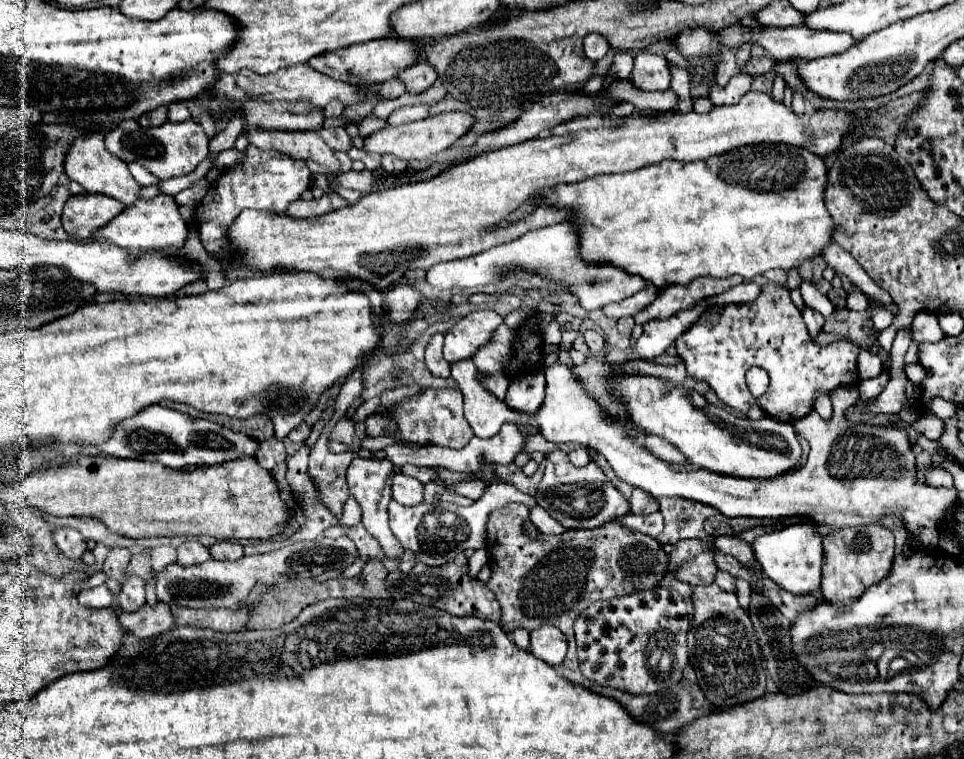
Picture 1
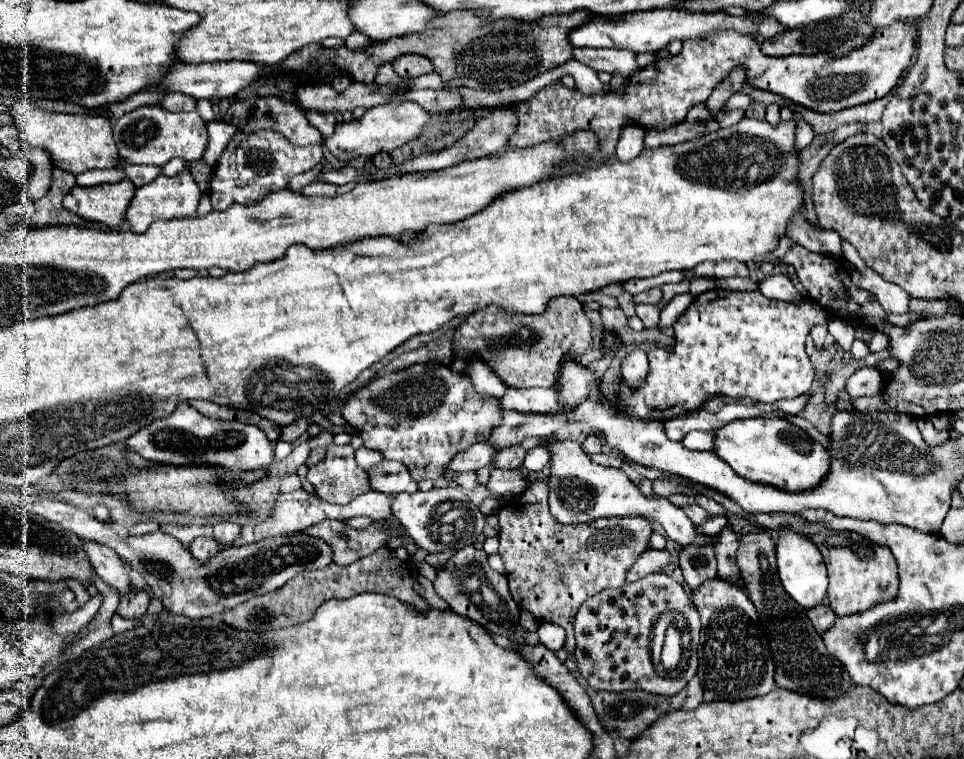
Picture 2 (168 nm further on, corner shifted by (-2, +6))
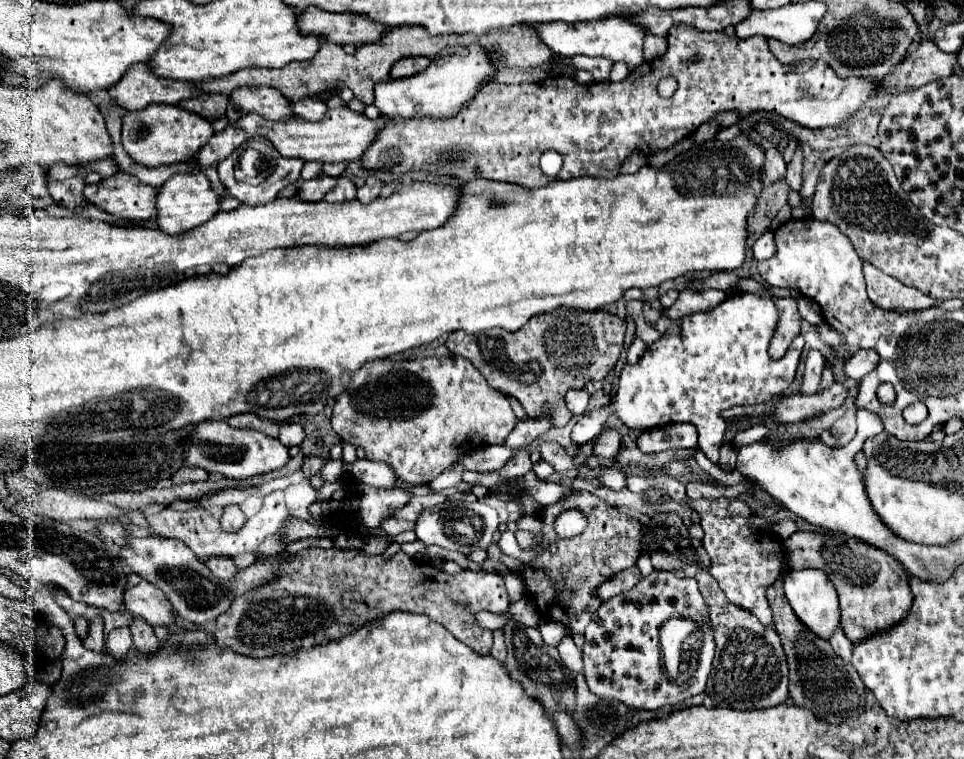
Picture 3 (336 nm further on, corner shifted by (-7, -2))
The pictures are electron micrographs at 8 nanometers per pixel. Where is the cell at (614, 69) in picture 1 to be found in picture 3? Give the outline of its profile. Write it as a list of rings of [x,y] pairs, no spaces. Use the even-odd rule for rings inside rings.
[[[634,152],[634,154],[632,154],[630,158],[626,158],[626,162],[622,164],[620,174],[634,174],[634,172],[638,172],[638,168],[640,168],[640,166],[646,166],[646,164],[648,164],[646,156],[642,156],[642,154]]]

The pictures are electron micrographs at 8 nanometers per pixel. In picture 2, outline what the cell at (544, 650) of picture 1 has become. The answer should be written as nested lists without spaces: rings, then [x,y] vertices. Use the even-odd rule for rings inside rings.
[[[539,624],[537,634],[541,644],[553,652],[565,646],[565,630],[557,624]]]

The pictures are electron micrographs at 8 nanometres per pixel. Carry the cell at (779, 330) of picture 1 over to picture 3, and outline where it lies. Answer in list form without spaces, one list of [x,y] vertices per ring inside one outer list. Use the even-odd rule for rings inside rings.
[[[768,290],[764,294],[738,292],[726,298],[714,310],[684,316],[680,320],[678,334],[664,334],[644,352],[638,364],[634,366],[626,364],[622,368],[618,394],[614,404],[608,406],[608,412],[618,414],[618,418],[630,428],[656,428],[672,422],[690,422],[698,428],[702,452],[716,464],[722,446],[720,410],[774,400],[776,396],[782,396],[784,390],[794,380],[804,338],[794,338],[792,344],[788,346],[788,352],[780,360],[774,360],[768,354],[768,346],[776,332],[776,326],[778,326],[778,308]]]

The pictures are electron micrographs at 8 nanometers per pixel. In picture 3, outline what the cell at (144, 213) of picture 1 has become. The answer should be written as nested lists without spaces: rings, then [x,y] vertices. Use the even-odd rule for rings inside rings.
[[[190,172],[190,174],[174,174],[158,192],[156,198],[158,206],[158,218],[156,228],[168,234],[180,234],[188,232],[190,228],[196,228],[198,224],[204,224],[220,210],[220,196],[212,190],[210,180],[204,172]]]

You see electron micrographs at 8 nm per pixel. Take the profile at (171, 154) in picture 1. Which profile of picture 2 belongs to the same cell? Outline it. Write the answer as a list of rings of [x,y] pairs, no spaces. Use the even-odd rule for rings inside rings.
[[[141,106],[113,126],[113,138],[117,142],[119,154],[129,164],[151,164],[165,166],[173,158],[183,158],[187,162],[201,160],[207,150],[207,124],[197,112],[165,112],[161,106]]]

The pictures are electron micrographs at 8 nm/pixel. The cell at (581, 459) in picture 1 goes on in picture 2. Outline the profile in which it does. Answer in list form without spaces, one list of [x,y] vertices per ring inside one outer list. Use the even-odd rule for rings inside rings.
[[[587,436],[585,442],[581,444],[581,448],[583,448],[585,454],[593,456],[593,454],[599,454],[599,452],[601,452],[602,444],[603,441],[601,438],[597,438],[597,436]]]

